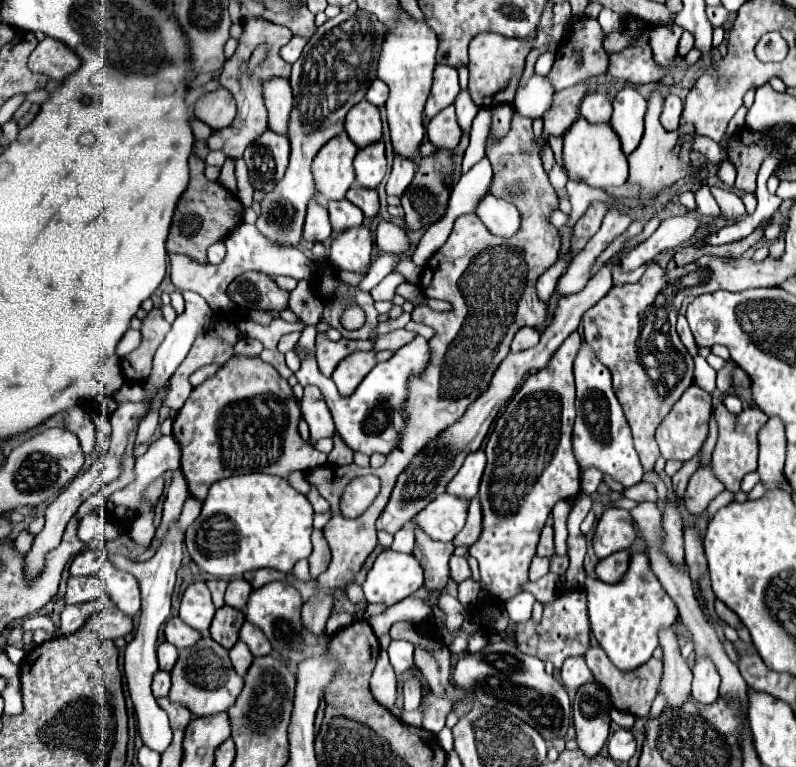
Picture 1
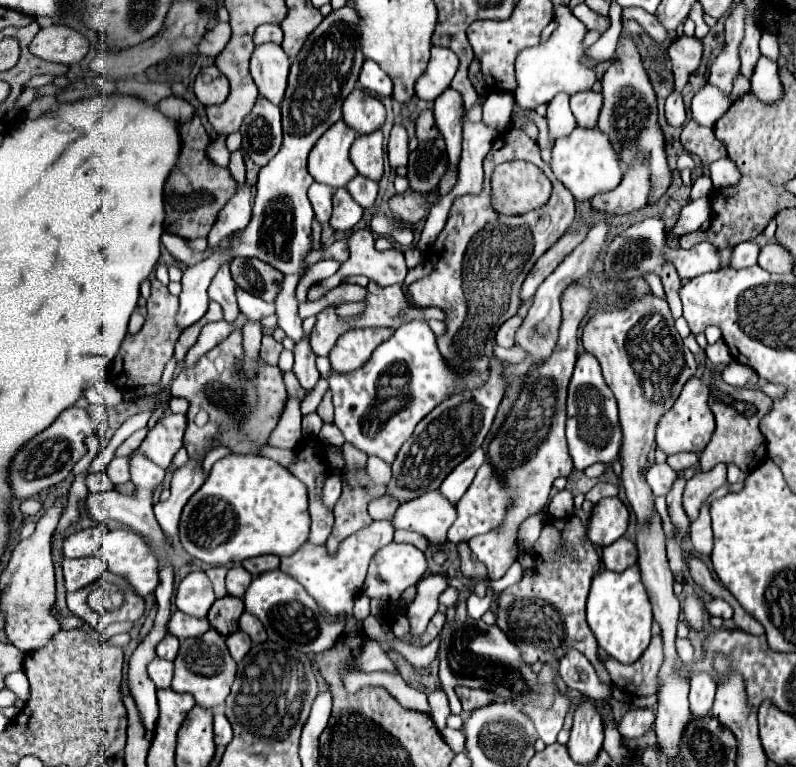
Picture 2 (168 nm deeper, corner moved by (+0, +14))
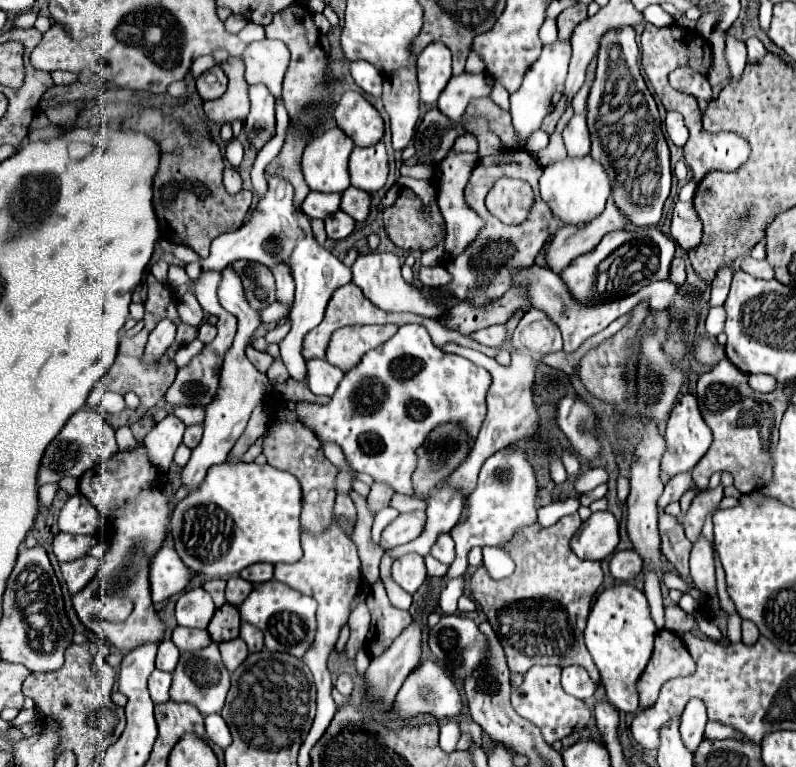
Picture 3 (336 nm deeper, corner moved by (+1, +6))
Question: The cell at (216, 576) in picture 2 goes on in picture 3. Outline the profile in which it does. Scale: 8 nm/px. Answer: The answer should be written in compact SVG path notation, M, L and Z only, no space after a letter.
M214 578L214 580L208 580L204 584L206 592L210 592L216 608L220 608L226 600L224 600L224 588L226 588L226 578Z

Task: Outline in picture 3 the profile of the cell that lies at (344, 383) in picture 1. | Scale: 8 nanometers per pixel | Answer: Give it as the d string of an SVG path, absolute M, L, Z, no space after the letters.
M392 324L340 328L338 332L334 332L328 344L326 360L336 368L340 368L342 372L348 372L362 360L362 356L368 350L374 350L382 346L386 340L390 340L396 330L398 328Z

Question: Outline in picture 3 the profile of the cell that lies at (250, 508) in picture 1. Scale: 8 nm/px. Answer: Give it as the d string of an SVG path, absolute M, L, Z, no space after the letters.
M224 462L210 466L206 480L198 492L188 494L176 504L172 512L172 538L178 556L192 570L210 578L228 578L238 574L254 562L298 562L302 558L300 548L300 510L302 490L300 482L290 474L272 468L270 464L246 464L246 462Z

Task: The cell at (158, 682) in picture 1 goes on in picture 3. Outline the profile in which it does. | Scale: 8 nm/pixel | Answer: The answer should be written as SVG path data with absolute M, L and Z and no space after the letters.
M154 670L148 678L148 690L150 696L154 700L154 704L162 704L168 702L168 690L170 690L170 682L172 682L172 674L170 672L162 672L162 670Z

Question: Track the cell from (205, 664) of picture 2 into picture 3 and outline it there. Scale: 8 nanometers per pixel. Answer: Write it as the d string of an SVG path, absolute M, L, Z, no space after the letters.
M212 642L206 648L194 650L194 652L182 652L176 670L172 672L172 688L170 688L170 698L174 702L188 702L194 704L204 716L208 714L218 714L224 708L224 700L230 688L230 672L226 672L222 660L220 660L220 650L218 644Z

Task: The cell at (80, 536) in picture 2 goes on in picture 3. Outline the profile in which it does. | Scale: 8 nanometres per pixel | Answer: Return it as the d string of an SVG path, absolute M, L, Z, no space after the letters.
M58 534L54 538L54 554L60 564L78 560L90 552L90 548L98 542L96 536L74 536L74 534Z

